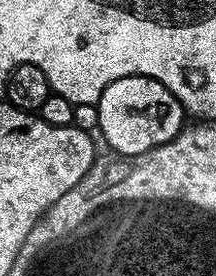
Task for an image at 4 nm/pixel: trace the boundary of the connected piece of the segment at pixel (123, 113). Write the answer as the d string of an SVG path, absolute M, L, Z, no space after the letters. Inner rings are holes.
M150 77L115 79L115 83L105 88L96 107L99 134L113 148L110 150L114 154L123 157L134 157L143 151L151 151L171 141L183 128L183 110L175 95L171 95L163 83Z

